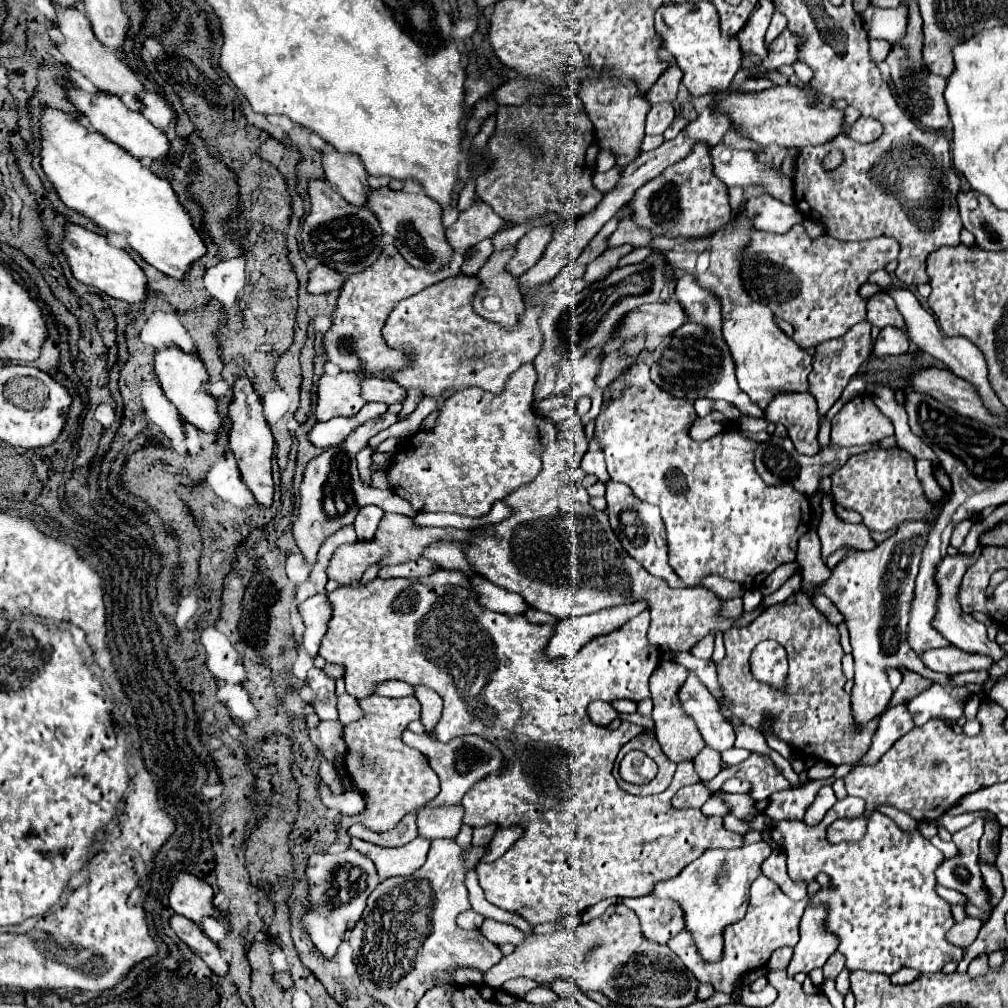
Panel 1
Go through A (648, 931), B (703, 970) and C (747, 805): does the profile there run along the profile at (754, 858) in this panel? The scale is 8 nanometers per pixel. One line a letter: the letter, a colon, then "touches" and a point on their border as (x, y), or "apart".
A: touches (676, 906)
B: touches (723, 930)
C: apart

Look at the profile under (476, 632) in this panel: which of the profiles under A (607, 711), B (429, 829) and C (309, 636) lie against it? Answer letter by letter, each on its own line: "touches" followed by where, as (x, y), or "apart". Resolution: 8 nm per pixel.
A: touches (589, 714)
B: touches (462, 814)
C: touches (327, 622)

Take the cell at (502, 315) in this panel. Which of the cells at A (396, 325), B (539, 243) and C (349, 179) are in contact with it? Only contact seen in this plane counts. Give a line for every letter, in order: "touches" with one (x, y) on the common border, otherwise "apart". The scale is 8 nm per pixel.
A: touches (488, 319)
B: touches (508, 261)
C: apart

